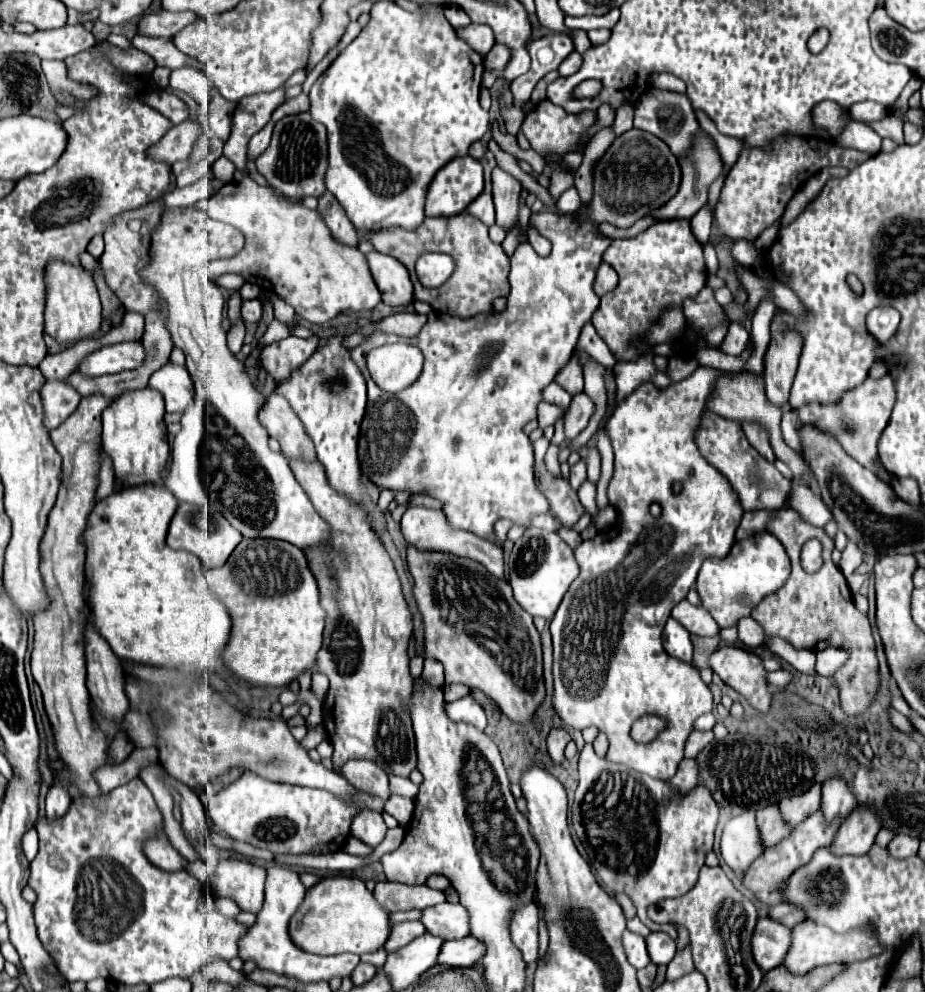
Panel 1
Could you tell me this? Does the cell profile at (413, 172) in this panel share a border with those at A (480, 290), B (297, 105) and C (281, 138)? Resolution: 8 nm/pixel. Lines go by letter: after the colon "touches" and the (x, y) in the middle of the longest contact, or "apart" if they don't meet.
A: touches (395, 227)
B: touches (309, 102)
C: touches (326, 142)

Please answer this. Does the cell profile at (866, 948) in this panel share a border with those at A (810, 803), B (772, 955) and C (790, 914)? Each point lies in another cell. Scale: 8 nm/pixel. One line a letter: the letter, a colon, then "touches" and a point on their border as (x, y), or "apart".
A: apart
B: touches (789, 947)
C: touches (798, 923)

